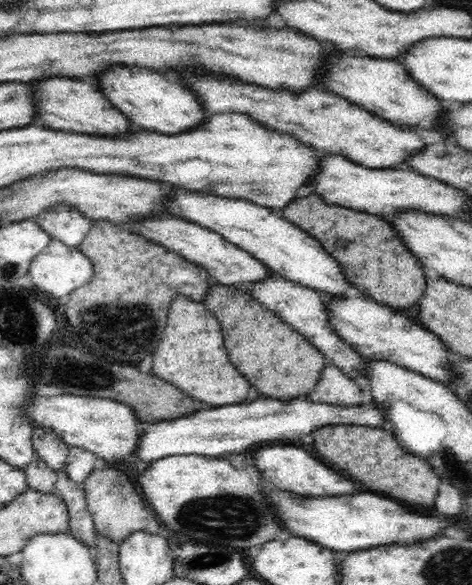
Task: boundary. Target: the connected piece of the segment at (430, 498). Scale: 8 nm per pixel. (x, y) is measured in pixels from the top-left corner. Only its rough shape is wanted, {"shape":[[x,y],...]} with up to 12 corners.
{"shape":[[329,425],[313,451],[363,487],[431,509],[435,468],[389,427]]}

